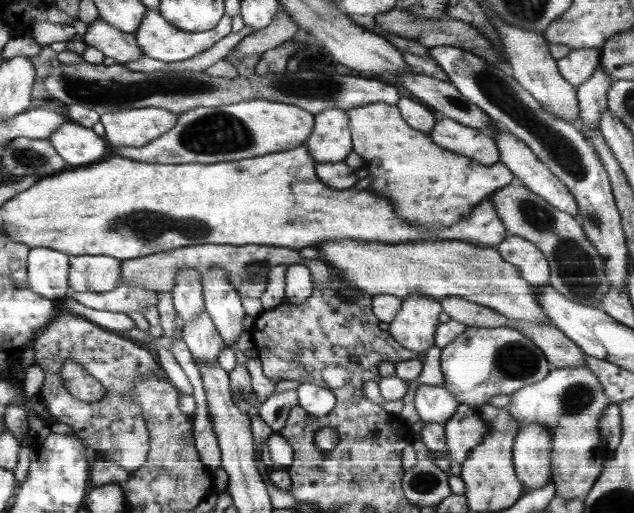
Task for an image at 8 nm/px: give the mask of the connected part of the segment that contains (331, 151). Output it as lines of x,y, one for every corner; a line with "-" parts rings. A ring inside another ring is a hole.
336,107
314,114
314,133
306,143
316,164
344,162
353,151
349,114

